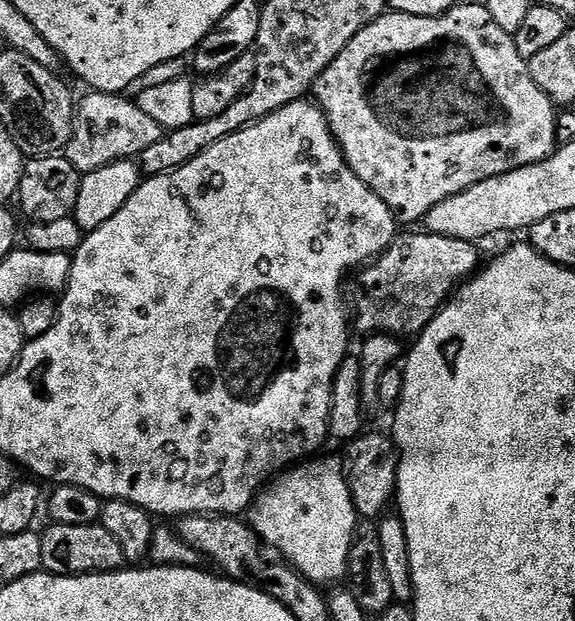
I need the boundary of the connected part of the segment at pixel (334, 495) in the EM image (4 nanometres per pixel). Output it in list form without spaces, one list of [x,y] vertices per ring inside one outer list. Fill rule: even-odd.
[[[336,456],[316,459],[320,458],[309,459],[277,475],[261,488],[252,501],[250,523],[267,547],[275,548],[307,580],[325,586],[335,580],[343,581],[348,575],[348,555],[356,533],[358,513],[345,465],[343,468]]]

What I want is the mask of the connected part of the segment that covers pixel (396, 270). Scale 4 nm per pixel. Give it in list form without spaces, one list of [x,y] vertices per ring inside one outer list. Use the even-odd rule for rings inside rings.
[[[427,230],[405,232],[408,233],[397,235],[387,251],[355,277],[357,280],[352,292],[350,288],[354,324],[364,334],[415,337],[481,267],[480,252],[476,249],[479,247],[471,240],[439,236]]]

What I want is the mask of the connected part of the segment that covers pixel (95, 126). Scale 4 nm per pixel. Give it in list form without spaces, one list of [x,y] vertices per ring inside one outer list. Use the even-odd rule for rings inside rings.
[[[95,90],[87,94],[84,101],[76,104],[72,137],[66,149],[68,160],[81,174],[119,160],[139,158],[146,146],[154,146],[154,142],[163,138],[166,129],[146,115],[135,99],[127,100],[129,97],[124,94]]]

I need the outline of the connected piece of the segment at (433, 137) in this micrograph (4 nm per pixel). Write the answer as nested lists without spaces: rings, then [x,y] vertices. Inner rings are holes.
[[[483,3],[459,4],[449,8],[441,16],[415,16],[405,12],[385,11],[377,20],[364,25],[363,30],[342,50],[342,54],[338,54],[334,62],[330,62],[328,69],[318,77],[314,85],[315,103],[328,119],[328,125],[332,127],[332,136],[340,145],[350,170],[354,170],[354,174],[362,178],[362,182],[366,182],[366,186],[374,190],[378,198],[382,198],[382,202],[386,202],[386,206],[392,209],[401,225],[408,224],[404,226],[419,225],[434,206],[446,202],[451,196],[486,178],[502,176],[515,168],[525,168],[542,162],[558,147],[557,109],[552,99],[536,85],[534,78],[530,78],[528,61],[522,58],[522,54],[518,54],[513,33],[502,30],[502,26],[494,22],[490,10]]]

